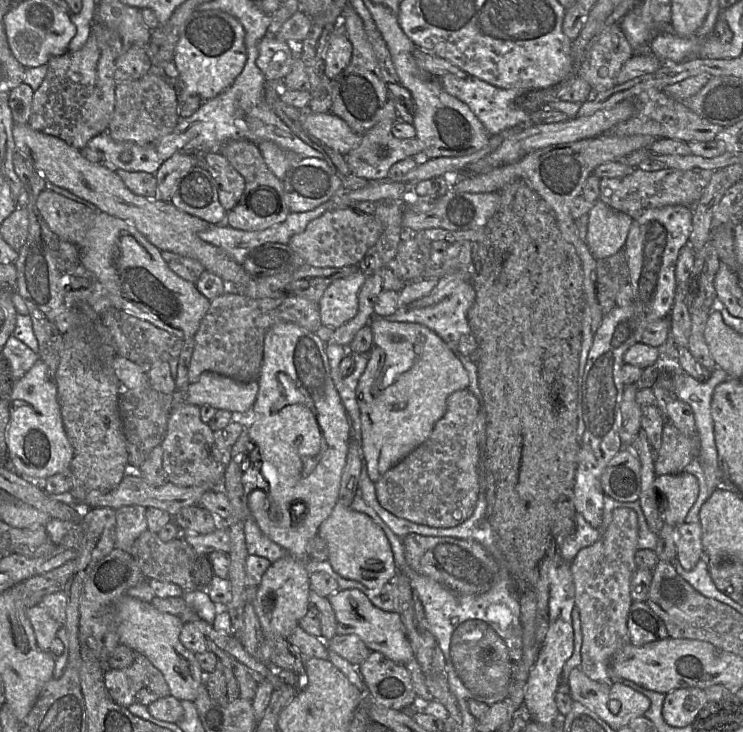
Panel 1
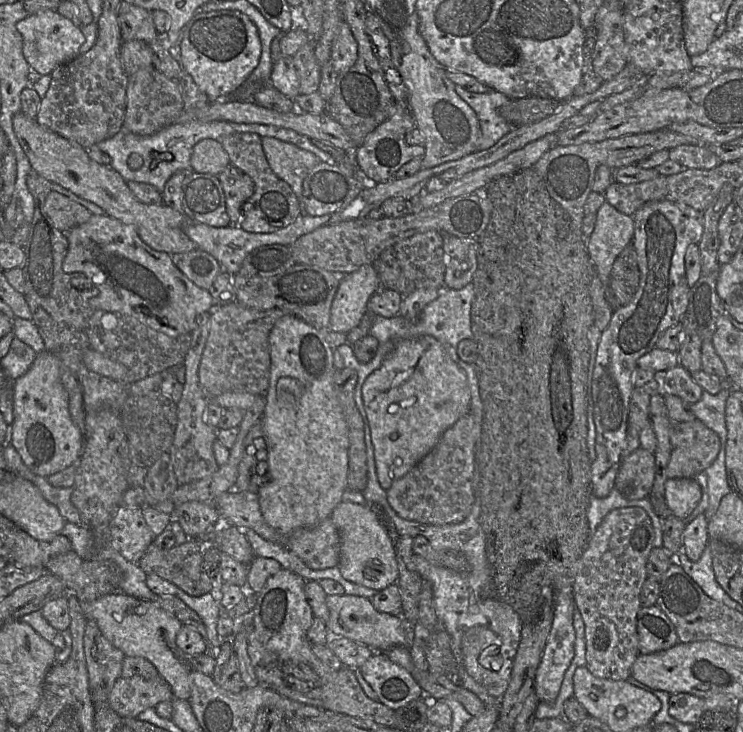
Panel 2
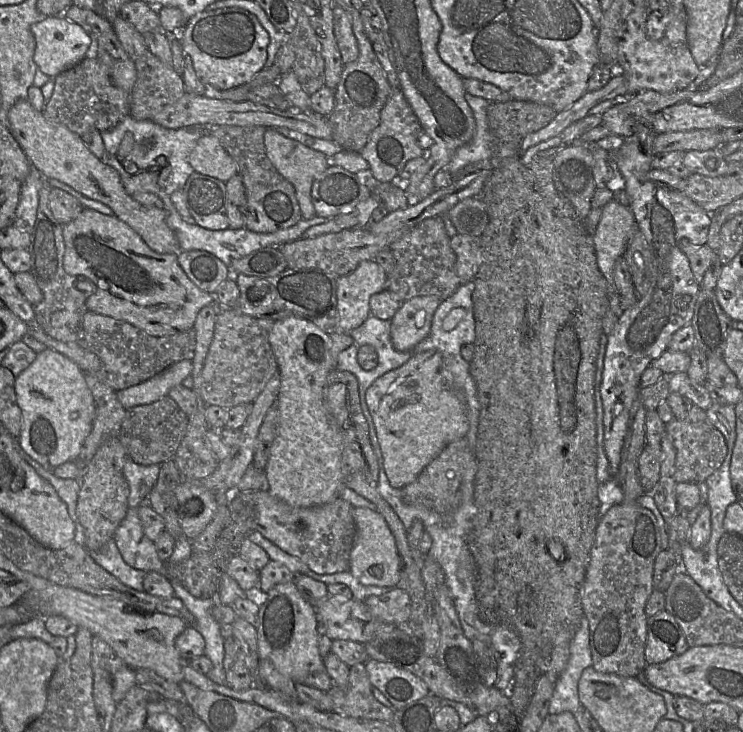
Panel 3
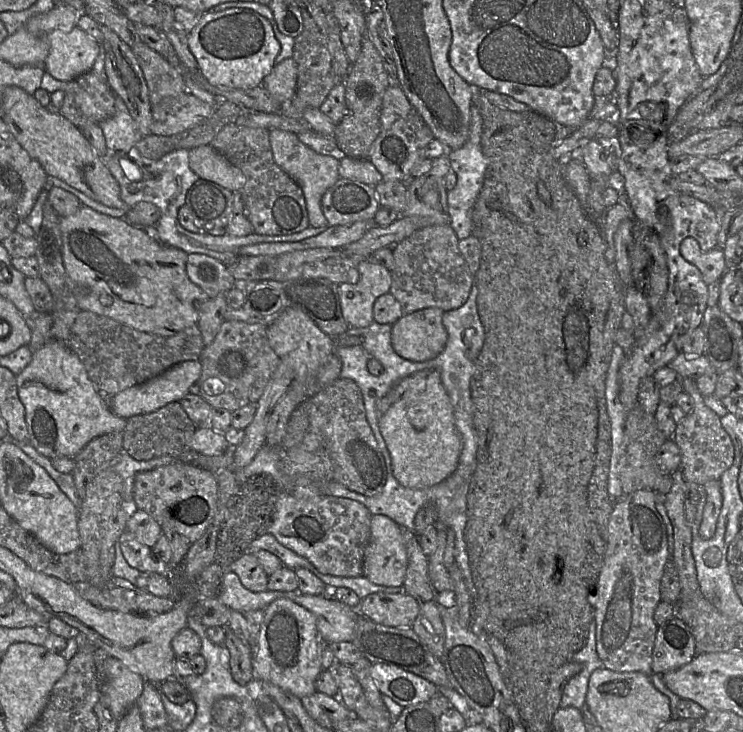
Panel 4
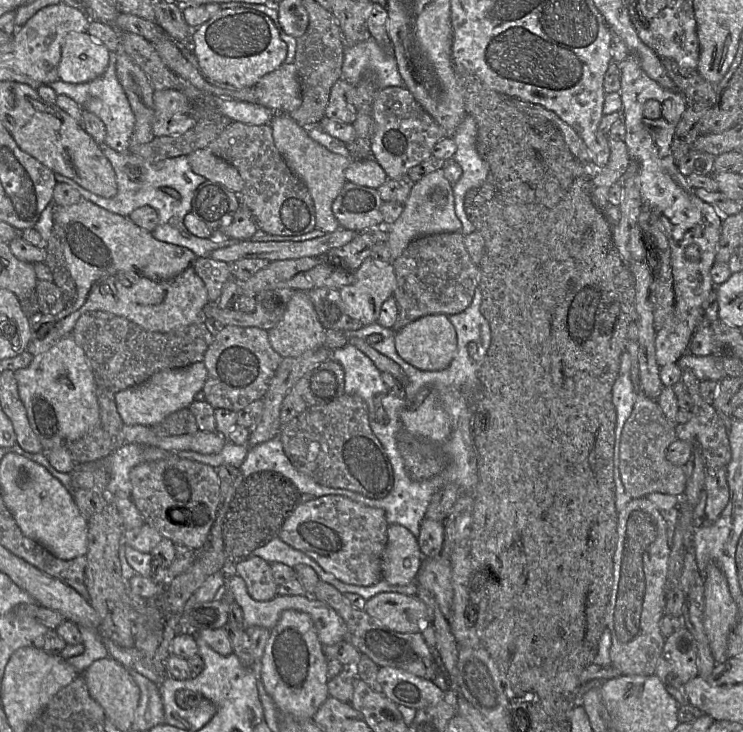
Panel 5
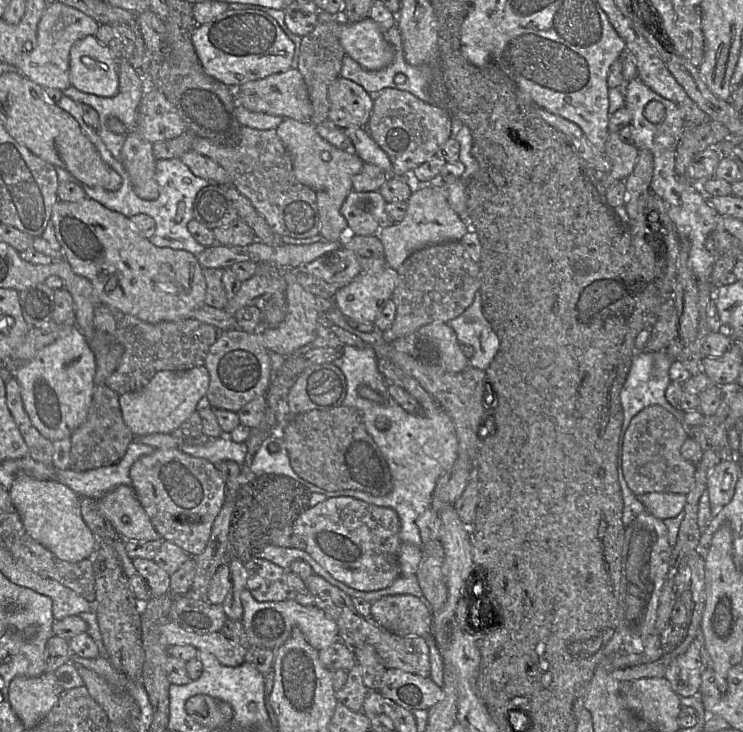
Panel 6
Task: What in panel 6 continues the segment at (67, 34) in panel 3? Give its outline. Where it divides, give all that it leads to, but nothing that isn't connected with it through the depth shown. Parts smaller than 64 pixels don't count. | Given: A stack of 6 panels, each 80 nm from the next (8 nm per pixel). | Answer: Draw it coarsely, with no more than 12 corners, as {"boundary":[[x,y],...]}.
{"boundary":[[95,36],[70,49],[69,80],[113,97],[117,58]]}

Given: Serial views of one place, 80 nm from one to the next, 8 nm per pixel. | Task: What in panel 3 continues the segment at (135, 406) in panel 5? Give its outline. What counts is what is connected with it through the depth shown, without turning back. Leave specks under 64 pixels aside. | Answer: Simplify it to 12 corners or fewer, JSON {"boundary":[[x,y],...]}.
{"boundary":[[191,360],[177,362],[142,383],[118,391],[126,410],[168,396],[191,376]]}

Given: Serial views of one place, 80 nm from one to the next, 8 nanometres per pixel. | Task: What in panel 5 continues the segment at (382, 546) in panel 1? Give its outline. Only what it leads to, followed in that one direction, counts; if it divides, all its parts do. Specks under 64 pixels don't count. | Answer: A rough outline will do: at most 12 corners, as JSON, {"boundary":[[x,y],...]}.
{"boundary":[[388,525],[382,579],[416,582],[424,555],[416,537]]}

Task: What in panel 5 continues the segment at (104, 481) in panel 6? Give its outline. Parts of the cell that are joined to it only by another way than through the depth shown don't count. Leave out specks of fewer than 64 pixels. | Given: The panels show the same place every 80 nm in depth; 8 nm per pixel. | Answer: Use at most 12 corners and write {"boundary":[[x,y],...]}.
{"boundary":[[124,444],[109,455],[108,496],[131,497],[130,470],[176,453]]}

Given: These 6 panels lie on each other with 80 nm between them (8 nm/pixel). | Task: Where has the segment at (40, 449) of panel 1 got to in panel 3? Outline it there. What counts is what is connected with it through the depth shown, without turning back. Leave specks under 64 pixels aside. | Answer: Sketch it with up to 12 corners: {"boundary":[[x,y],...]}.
{"boundary":[[46,348],[15,377],[21,448],[74,461],[95,401],[85,372]]}

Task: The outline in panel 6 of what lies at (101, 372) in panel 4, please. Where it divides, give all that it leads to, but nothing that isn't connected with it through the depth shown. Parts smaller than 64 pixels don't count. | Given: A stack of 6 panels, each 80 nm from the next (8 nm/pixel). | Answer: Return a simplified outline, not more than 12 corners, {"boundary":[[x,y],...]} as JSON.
{"boundary":[[105,304],[93,323],[123,346],[104,384],[205,365],[220,333],[191,317],[151,324]]}

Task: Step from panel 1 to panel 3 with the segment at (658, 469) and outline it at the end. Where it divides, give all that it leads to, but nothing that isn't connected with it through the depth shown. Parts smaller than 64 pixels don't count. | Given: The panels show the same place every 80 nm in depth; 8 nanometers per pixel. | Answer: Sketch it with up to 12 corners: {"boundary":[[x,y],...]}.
{"boundary":[[694,405],[666,423],[674,479],[699,483],[727,455],[723,434]]}

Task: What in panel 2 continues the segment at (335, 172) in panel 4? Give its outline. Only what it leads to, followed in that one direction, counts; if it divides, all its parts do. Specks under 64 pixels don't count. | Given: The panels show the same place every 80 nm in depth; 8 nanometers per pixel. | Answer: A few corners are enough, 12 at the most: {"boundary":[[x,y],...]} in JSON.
{"boundary":[[273,137],[261,142],[271,169],[300,201],[304,178],[322,161]]}

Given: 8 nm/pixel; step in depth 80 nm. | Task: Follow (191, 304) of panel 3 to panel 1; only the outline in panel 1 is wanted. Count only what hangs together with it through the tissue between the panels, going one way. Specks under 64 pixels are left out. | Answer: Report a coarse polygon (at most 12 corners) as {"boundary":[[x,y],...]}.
{"boundary":[[132,224],[79,244],[112,307],[183,340],[211,301]]}

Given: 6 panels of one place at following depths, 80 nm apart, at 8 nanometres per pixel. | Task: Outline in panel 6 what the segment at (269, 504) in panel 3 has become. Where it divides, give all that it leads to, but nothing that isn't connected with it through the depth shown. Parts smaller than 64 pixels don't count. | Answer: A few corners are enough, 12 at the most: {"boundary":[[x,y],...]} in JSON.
{"boundary":[[350,496],[293,530],[336,580],[364,592],[400,576],[400,520]]}

